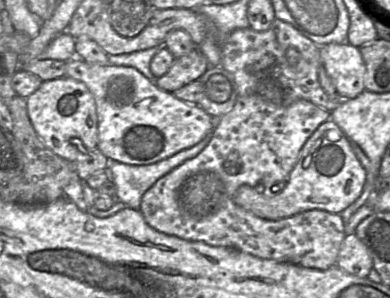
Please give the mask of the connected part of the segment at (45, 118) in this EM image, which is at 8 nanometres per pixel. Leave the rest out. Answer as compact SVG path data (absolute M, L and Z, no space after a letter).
M68 76L43 81L27 100L29 119L44 144L58 156L76 163L97 148L98 122L95 99L87 86Z

